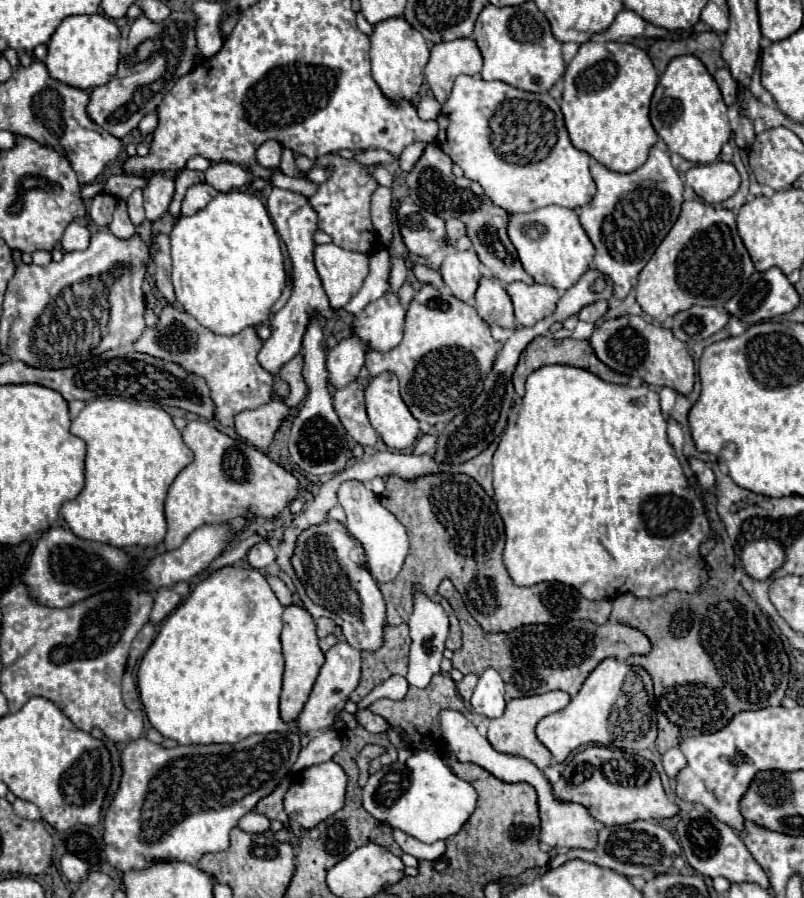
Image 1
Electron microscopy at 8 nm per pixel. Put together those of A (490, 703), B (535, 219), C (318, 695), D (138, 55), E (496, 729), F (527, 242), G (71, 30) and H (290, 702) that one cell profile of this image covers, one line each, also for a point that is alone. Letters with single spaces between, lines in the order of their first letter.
A
B F
C
D
E
G
H

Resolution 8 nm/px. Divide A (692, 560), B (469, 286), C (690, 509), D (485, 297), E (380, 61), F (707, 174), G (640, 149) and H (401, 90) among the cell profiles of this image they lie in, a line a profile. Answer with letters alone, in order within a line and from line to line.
A C
B
D
E H
F
G

